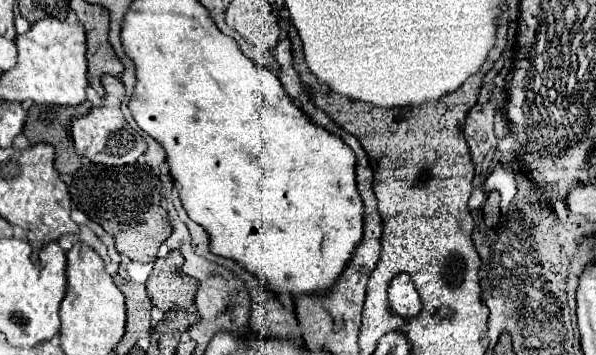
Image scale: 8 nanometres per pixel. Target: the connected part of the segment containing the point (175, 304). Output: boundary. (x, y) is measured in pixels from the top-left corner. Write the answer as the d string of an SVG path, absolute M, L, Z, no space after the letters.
M173 250L165 258L155 260L153 272L147 280L151 302L163 312L185 310L193 304L197 284L189 276L179 274L181 264L183 264L181 252Z

